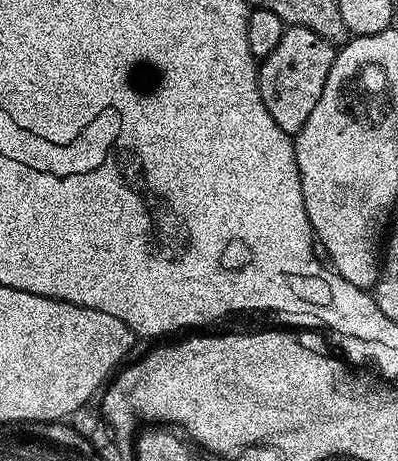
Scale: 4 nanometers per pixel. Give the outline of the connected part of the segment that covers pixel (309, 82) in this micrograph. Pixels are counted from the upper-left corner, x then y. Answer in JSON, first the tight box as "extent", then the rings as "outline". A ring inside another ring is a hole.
{"extent":[257,26,334,134],"outline":[[[289,26],[283,38],[279,38],[279,46],[260,61],[257,89],[263,98],[263,106],[267,106],[267,114],[275,118],[275,126],[279,126],[279,130],[290,134],[303,130],[303,122],[307,122],[311,110],[315,110],[315,102],[319,102],[319,94],[323,94],[334,55],[334,45],[319,38],[315,30]]]}

